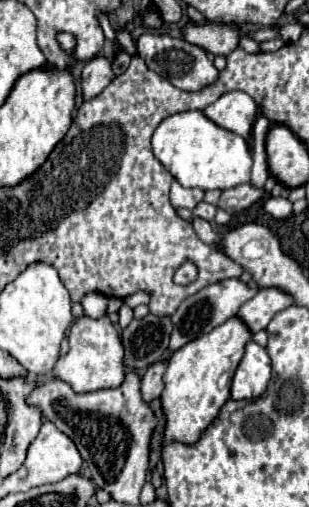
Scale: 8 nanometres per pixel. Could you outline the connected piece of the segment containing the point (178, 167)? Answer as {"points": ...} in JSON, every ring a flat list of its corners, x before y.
{"points":[[185,110,167,116,151,138,155,158,187,188,227,190,247,184,251,178,251,152,245,138,217,126,201,110]]}

